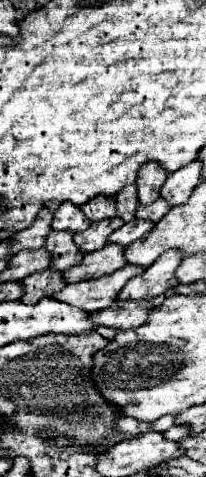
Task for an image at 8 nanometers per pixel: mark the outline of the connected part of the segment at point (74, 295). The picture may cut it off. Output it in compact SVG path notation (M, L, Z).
M123 266L119 272L95 278L95 280L83 280L75 284L67 284L59 294L53 294L55 300L67 302L71 306L77 306L85 312L99 312L105 308L111 308L117 302L119 290L127 284L129 278L139 276L143 272L141 266Z

